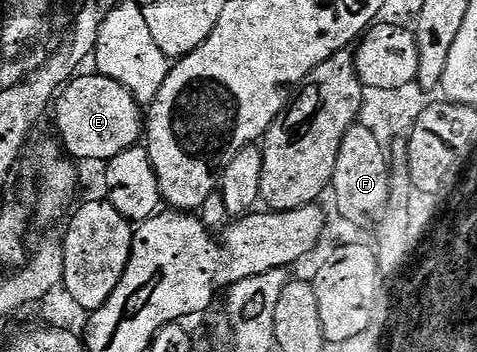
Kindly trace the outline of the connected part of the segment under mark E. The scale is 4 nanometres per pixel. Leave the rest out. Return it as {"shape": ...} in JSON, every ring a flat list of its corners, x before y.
{"shape":[[80,74,61,88,53,101,53,116,54,112,55,128,63,139,62,151,75,162,80,162,79,160,106,162,117,158,117,154,136,147,145,132,145,112,133,94,113,78,98,74,92,76]]}

